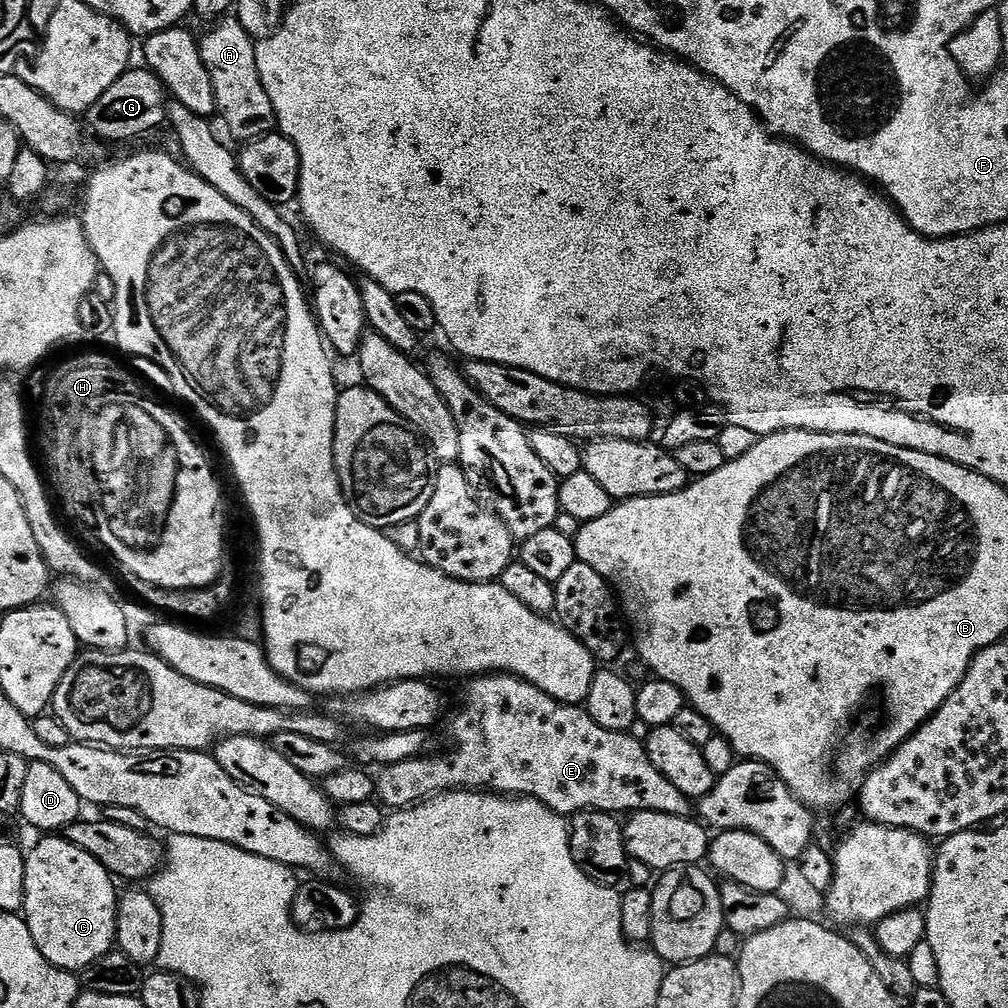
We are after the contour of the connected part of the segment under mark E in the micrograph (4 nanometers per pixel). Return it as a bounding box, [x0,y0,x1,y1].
[376,674,690,818]

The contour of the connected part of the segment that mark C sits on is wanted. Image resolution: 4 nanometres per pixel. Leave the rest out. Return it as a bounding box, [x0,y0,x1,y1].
[23,834,118,974]

